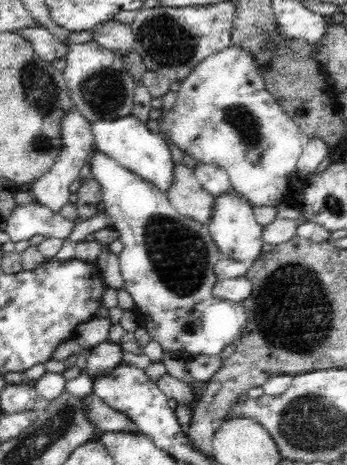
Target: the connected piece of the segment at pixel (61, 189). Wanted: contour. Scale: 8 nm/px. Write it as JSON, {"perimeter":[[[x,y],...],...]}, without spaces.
{"perimeter":[[[72,106],[71,112],[63,117],[62,131],[64,149],[56,159],[56,163],[52,165],[52,169],[48,170],[41,180],[35,182],[30,191],[38,204],[54,212],[59,212],[64,205],[69,204],[70,185],[81,178],[80,170],[84,167],[92,145],[95,143],[91,122],[79,113],[76,106]]]}

